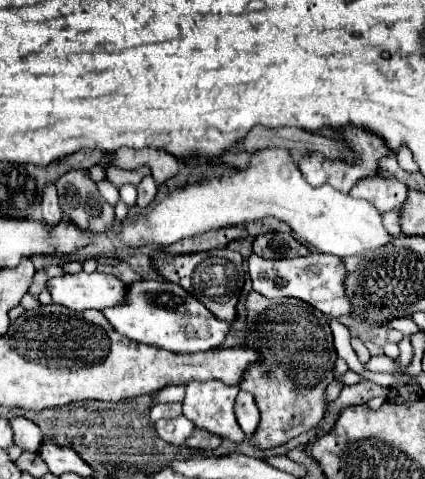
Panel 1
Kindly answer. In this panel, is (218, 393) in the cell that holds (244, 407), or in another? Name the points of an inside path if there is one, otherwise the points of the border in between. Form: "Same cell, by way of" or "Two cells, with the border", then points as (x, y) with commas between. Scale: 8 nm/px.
Two cells, with the border (240, 390), (237, 399), (234, 401), (234, 415), (247, 438)

